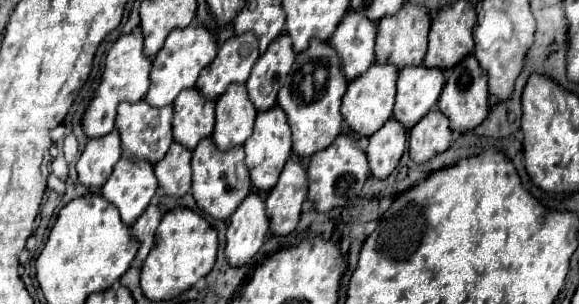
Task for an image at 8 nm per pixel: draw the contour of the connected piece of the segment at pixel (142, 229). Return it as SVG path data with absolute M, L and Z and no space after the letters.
M153 203L153 205L149 205L149 207L145 209L145 213L143 213L143 215L137 219L137 223L133 225L133 235L131 235L131 237L133 237L133 241L139 243L139 251L137 251L137 255L135 255L135 265L137 265L137 267L143 265L147 253L149 253L151 247L153 247L153 237L155 237L155 229L157 229L159 221L161 221L161 211L159 211L159 207Z

